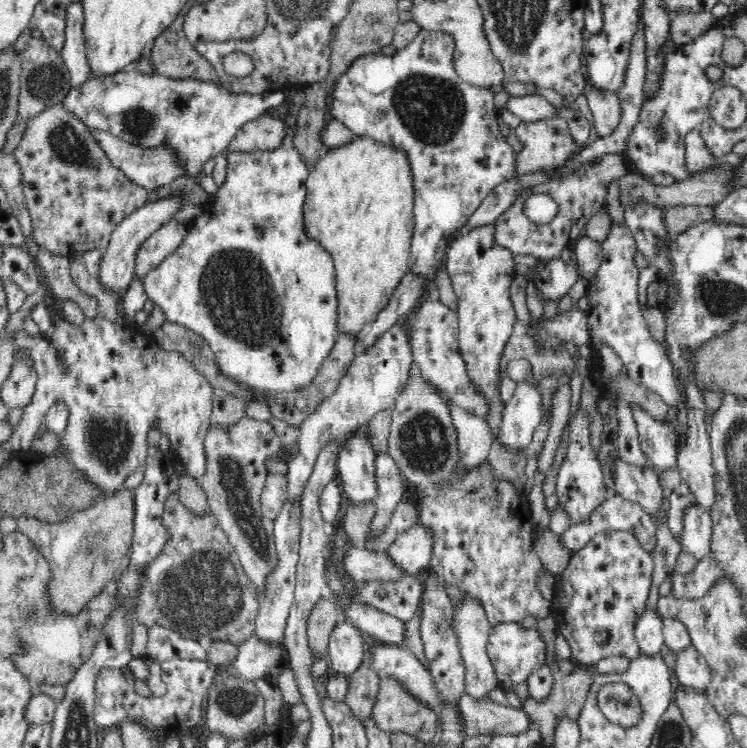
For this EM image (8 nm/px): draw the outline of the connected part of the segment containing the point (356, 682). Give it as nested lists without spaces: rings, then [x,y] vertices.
[[[365,655],[360,669],[349,677],[350,684],[344,698],[352,715],[362,723],[371,717],[380,686],[380,677],[371,671],[368,661],[369,657]]]

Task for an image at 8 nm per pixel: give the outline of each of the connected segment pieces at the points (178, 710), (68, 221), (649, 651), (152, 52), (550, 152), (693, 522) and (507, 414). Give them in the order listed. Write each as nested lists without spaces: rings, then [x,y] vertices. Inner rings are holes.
[[[176,657],[161,664],[161,678],[167,687],[166,695],[162,697],[145,698],[134,690],[134,684],[127,679],[124,672],[118,668],[104,668],[96,680],[96,700],[93,711],[94,721],[103,731],[127,720],[139,718],[165,730],[186,730],[196,726],[202,720],[202,706],[206,700],[208,689],[213,684],[218,666],[208,660],[182,659]]]
[[[62,104],[46,107],[37,115],[26,118],[25,132],[22,135],[18,148],[14,150],[13,156],[22,172],[23,196],[32,222],[32,237],[34,237],[34,241],[36,241],[40,247],[56,255],[68,257],[72,252],[104,250],[108,246],[109,239],[112,237],[117,225],[121,224],[130,214],[133,214],[138,210],[138,208],[146,205],[150,198],[150,192],[148,192],[148,190],[143,187],[138,187],[138,185],[134,185],[129,179],[126,179],[126,176],[123,175],[121,171],[112,167],[103,152],[96,147],[94,137],[91,135],[91,129],[81,120],[76,119],[75,116],[68,112]]]
[[[648,605],[642,614],[636,619],[634,635],[640,646],[641,655],[659,655],[662,645],[665,644],[663,638],[663,617],[659,611],[654,611]]]
[[[174,20],[174,32],[168,30],[169,44],[154,42],[148,51],[153,70],[172,79],[194,77],[204,81],[220,83],[214,65],[202,57],[185,32],[182,32],[182,20]]]
[[[555,108],[555,115],[546,117],[544,120],[522,121],[514,128],[513,133],[517,139],[523,144],[524,148],[520,152],[515,153],[514,172],[512,172],[512,180],[520,180],[526,175],[532,175],[536,170],[556,170],[562,168],[570,158],[574,158],[576,154],[581,154],[582,146],[578,141],[574,140],[570,133],[566,118],[564,118],[564,108]]]
[[[698,504],[690,507],[685,511],[682,532],[684,535],[680,540],[681,550],[693,554],[700,560],[711,547],[711,536],[713,535],[711,512]]]
[[[536,378],[516,382],[512,398],[502,412],[500,443],[512,449],[526,448],[532,443],[534,430],[542,418],[542,394]]]

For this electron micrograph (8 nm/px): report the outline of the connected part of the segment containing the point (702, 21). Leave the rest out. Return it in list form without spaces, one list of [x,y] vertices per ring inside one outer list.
[[[676,10],[670,21],[670,34],[675,50],[683,50],[693,43],[698,36],[708,32],[717,22],[718,17],[711,11]]]

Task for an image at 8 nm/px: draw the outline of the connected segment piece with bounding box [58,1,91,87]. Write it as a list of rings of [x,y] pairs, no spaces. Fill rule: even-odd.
[[[70,1],[65,9],[65,36],[63,47],[58,51],[70,73],[70,84],[74,87],[91,78],[83,43],[84,7],[81,1]]]

